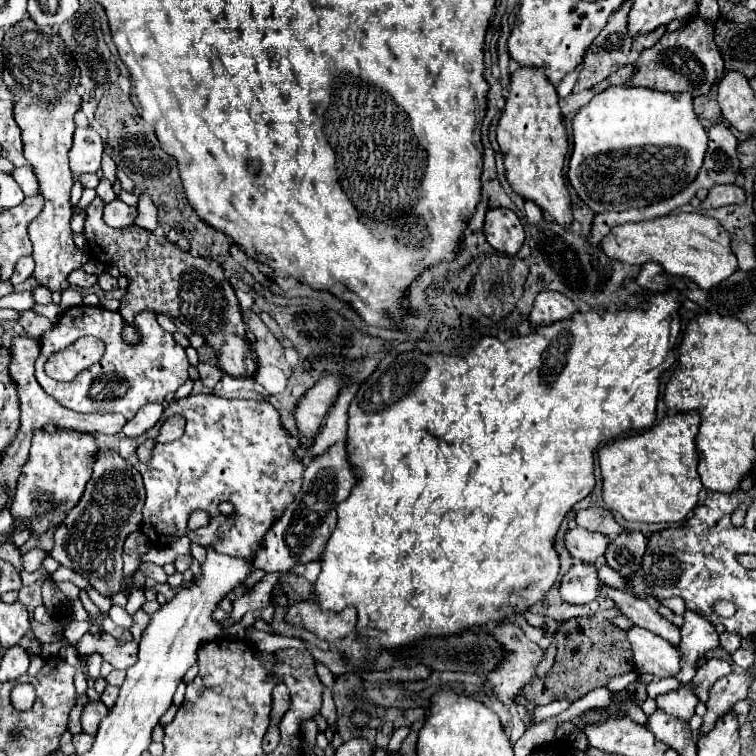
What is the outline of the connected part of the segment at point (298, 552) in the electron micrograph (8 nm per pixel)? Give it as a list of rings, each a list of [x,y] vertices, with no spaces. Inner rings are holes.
[[[346,440],[330,446],[322,456],[314,458],[302,472],[302,490],[270,532],[266,532],[262,548],[254,558],[254,570],[288,572],[298,564],[318,560],[326,548],[330,532],[336,526],[336,504],[350,496],[356,482],[358,476],[354,476],[354,468],[350,468],[350,460],[346,460]]]

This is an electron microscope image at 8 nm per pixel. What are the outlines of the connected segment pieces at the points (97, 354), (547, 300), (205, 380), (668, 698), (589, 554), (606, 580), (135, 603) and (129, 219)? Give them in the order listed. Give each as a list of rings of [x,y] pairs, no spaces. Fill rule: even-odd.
[[[86,336],[66,346],[62,352],[54,352],[46,362],[46,374],[54,380],[72,380],[84,368],[96,364],[102,358],[104,344],[94,336]]]
[[[546,290],[536,296],[534,308],[530,312],[530,324],[532,324],[532,328],[540,326],[540,324],[552,324],[554,320],[570,318],[576,310],[578,310],[576,304],[568,296]]]
[[[206,362],[198,364],[198,372],[200,372],[200,380],[206,388],[214,388],[224,374],[218,366],[212,366],[212,364],[206,364]]]
[[[682,686],[680,690],[662,694],[658,698],[658,704],[660,704],[660,710],[664,710],[666,714],[676,716],[680,720],[690,720],[698,704],[698,696],[690,686]]]
[[[576,526],[574,530],[566,532],[564,544],[572,558],[586,562],[586,564],[598,564],[602,562],[602,556],[608,548],[608,538],[598,532],[590,532],[590,530]]]
[[[596,566],[596,572],[598,572],[598,578],[602,584],[606,586],[614,586],[614,588],[622,588],[624,586],[624,578],[612,570],[610,566]]]
[[[134,590],[131,593],[131,596],[128,597],[125,608],[129,614],[133,615],[142,607],[145,602],[145,590]]]
[[[118,198],[112,200],[110,204],[106,204],[106,208],[104,208],[104,222],[108,226],[112,226],[112,228],[128,228],[128,226],[132,226],[136,216],[138,216],[138,210],[124,204]]]

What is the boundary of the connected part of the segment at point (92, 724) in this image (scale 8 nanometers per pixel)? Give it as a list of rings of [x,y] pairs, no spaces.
[[[88,700],[84,710],[82,710],[82,716],[80,716],[80,722],[82,722],[82,732],[94,736],[96,730],[98,730],[98,724],[102,722],[102,718],[108,714],[108,708],[100,702],[100,700]]]

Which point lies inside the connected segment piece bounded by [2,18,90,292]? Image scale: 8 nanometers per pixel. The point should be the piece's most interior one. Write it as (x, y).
(41, 74)

